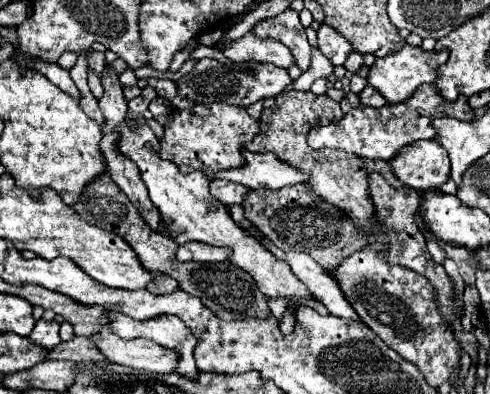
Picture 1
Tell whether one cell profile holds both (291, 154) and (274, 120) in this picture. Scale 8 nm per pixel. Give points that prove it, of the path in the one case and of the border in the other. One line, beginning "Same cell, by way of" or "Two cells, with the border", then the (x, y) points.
Same cell, by way of (290, 130)

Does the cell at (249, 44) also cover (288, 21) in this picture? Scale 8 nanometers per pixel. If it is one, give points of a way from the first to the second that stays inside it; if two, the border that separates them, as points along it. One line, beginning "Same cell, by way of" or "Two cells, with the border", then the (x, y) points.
Two cells, with the border (251, 32), (254, 33), (254, 35), (257, 35), (258, 37), (274, 38), (280, 41), (280, 43), (283, 43), (295, 57), (295, 64)

